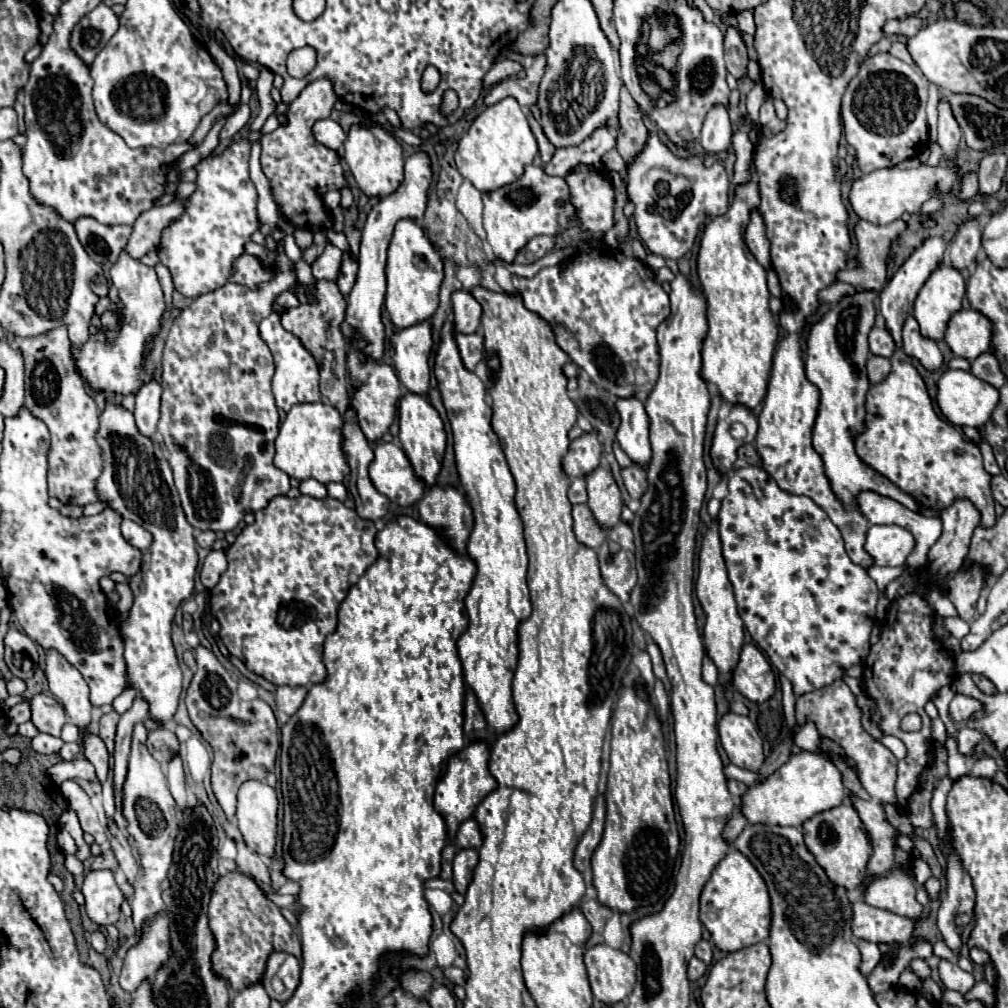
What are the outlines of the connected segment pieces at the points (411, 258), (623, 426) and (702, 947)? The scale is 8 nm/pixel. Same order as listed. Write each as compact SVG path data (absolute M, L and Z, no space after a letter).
M411 219L397 223L387 253L387 295L385 309L395 329L407 329L431 319L439 305L439 287L443 281L443 261L425 237L421 225Z
M619 397L615 401L619 413L617 441L623 451L631 457L631 461L647 467L651 457L649 445L649 415L645 411L645 403L637 397Z
M701 939L701 941L697 943L697 947L695 947L695 957L697 957L697 959L701 959L703 963L711 965L711 961L713 961L713 951L711 951L711 945L709 945L709 941Z

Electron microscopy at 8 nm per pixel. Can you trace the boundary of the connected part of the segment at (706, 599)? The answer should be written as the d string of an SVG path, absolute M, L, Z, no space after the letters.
M711 521L707 527L707 533L703 537L703 545L701 545L701 553L699 553L699 577L695 583L695 591L697 597L703 605L703 611L707 615L707 623L705 623L705 633L703 633L703 641L705 641L705 649L709 653L709 657L713 659L713 663L717 665L721 677L725 683L731 681L731 671L739 661L739 651L743 647L743 621L737 613L735 607L735 599L733 599L733 585L727 577L727 569L725 569L725 561L721 555L721 539L719 539L719 521Z

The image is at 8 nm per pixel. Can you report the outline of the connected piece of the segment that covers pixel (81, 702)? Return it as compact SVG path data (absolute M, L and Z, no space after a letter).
M55 649L45 651L45 675L49 691L65 707L69 721L79 729L85 729L91 721L89 687L81 673Z

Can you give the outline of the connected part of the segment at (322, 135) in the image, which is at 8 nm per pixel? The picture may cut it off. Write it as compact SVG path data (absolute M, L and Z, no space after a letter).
M321 119L321 121L317 121L317 125L313 125L313 135L315 135L315 139L319 143L323 143L325 147L335 149L335 151L343 145L343 141L347 137L343 133L341 125L335 123L333 119Z

